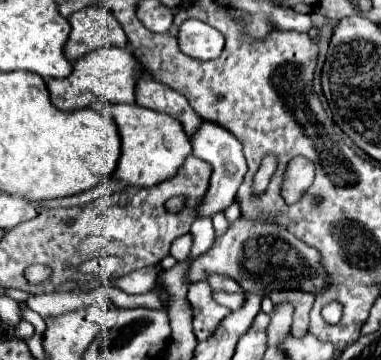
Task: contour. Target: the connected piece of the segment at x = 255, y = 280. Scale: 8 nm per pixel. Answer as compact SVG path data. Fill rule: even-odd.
M239 218L229 226L229 230L215 240L213 248L197 258L187 274L187 282L207 280L209 274L221 274L235 280L243 292L257 292L269 296L273 290L303 290L309 294L319 294L329 288L329 272L321 266L321 254L295 238L279 224L271 222L251 222Z

